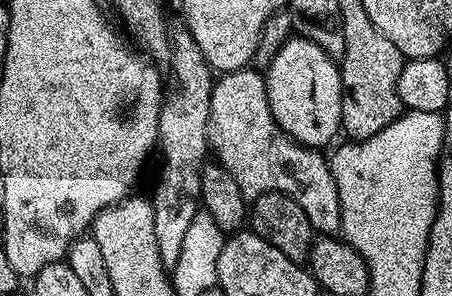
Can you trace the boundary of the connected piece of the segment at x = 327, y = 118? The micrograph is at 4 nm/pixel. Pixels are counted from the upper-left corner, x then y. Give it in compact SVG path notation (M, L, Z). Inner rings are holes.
M297 34L291 35L290 39L284 42L284 46L280 46L276 58L272 58L264 75L272 118L276 118L280 130L289 134L297 144L322 150L334 135L339 135L342 127L342 73L336 61L324 50L320 50L316 42Z

